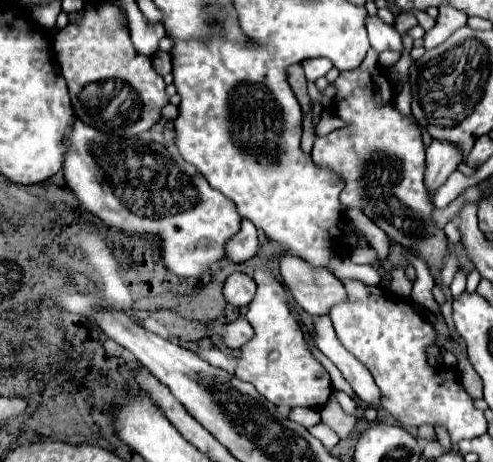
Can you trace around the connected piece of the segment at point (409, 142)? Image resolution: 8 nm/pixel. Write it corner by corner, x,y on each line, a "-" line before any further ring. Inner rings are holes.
371,48
357,70
341,72
341,76
333,82
337,86
335,112
349,126
335,130
327,136
319,136
315,140
315,152
311,152
311,156
315,158
315,162
319,162
319,166
329,166
345,178
345,190
341,192
341,204
345,208
361,208
393,242
417,252
417,256
427,262
435,282
445,294
441,314
445,316
461,354
466,355
466,345
463,339
457,336
451,322
451,290
449,286
443,286
439,282
443,258
447,252
447,236
443,228
433,222
435,204
431,192
425,186
425,144
413,120
395,110
393,88
381,66
377,78
377,58
377,52

